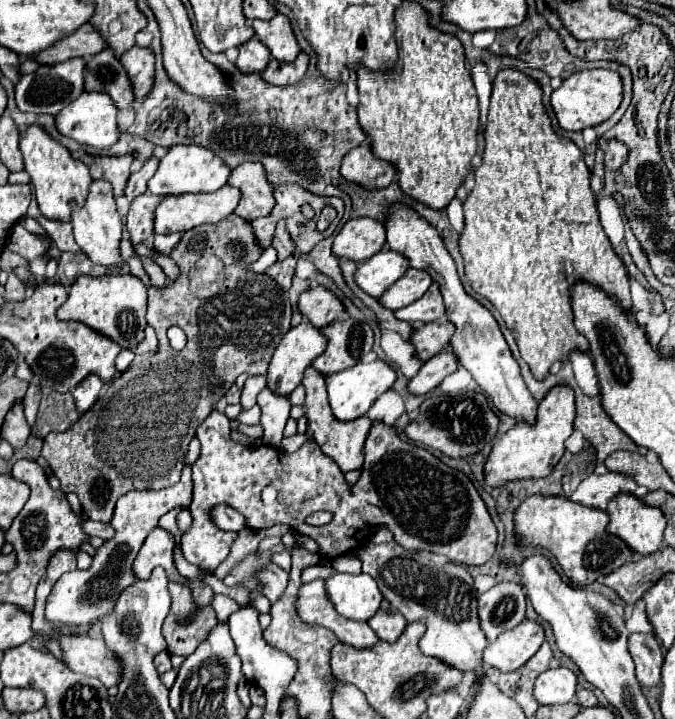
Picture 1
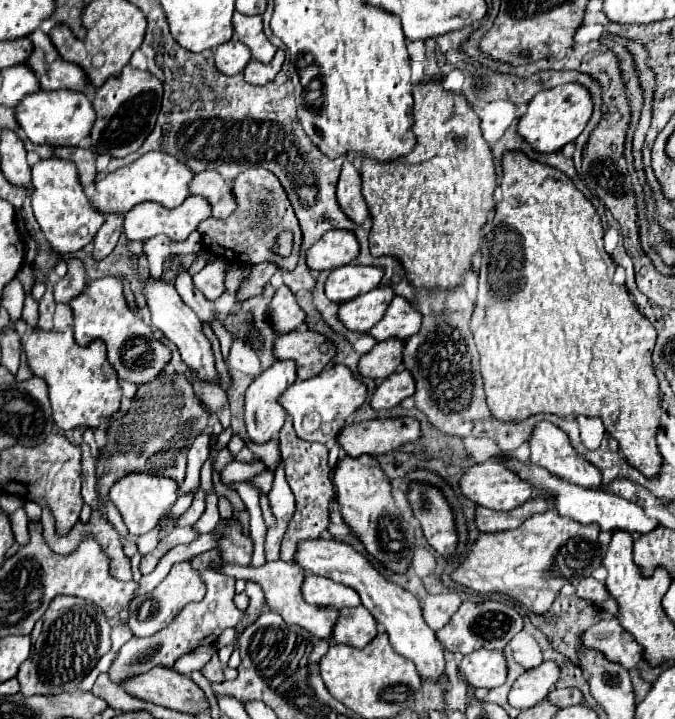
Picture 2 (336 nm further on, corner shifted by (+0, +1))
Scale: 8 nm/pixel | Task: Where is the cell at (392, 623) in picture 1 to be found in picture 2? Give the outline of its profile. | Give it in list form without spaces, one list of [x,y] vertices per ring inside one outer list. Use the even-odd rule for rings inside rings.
[[[364,606],[340,610],[340,618],[334,626],[334,642],[338,644],[350,644],[354,648],[364,648],[368,646],[374,636],[378,634],[376,630],[376,620]]]

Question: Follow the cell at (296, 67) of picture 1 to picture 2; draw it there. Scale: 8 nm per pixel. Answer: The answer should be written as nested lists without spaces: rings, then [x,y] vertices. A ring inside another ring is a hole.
[[[278,50],[274,60],[270,64],[262,64],[262,62],[256,62],[252,60],[246,68],[244,68],[244,80],[248,84],[268,84],[274,80],[274,76],[280,72],[284,64],[284,52]]]

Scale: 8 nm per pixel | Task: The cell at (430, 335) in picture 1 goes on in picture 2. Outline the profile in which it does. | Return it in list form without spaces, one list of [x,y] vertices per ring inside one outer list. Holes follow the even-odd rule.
[[[388,338],[378,342],[368,354],[360,358],[360,374],[370,378],[386,378],[396,372],[404,358],[404,342],[396,338]]]

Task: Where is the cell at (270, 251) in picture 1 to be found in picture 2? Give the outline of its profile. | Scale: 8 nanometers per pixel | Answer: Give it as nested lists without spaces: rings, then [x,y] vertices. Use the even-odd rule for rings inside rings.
[[[214,258],[212,262],[208,262],[198,274],[192,276],[194,286],[208,298],[208,300],[216,300],[226,292],[224,286],[224,278],[228,272],[230,262],[226,258]]]

